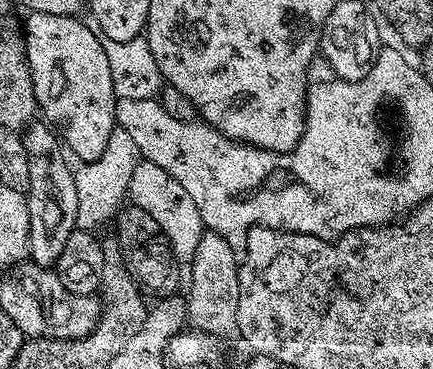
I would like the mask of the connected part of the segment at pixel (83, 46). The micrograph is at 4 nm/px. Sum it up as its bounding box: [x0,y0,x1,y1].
[45,16,116,162]

